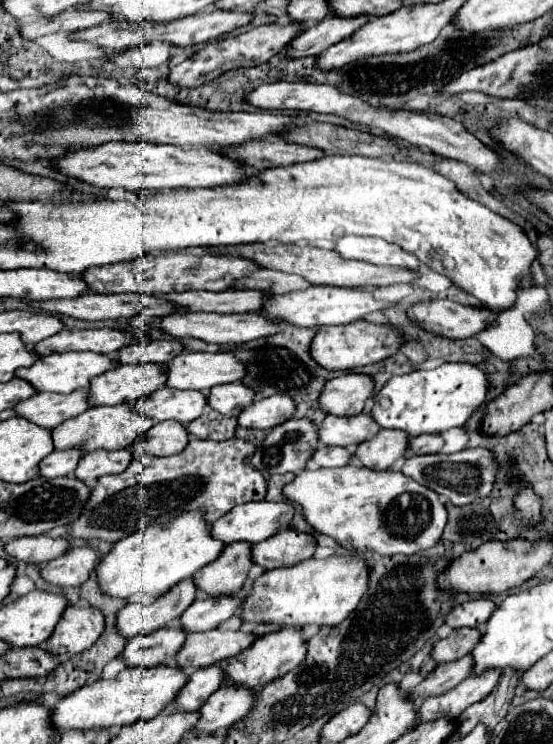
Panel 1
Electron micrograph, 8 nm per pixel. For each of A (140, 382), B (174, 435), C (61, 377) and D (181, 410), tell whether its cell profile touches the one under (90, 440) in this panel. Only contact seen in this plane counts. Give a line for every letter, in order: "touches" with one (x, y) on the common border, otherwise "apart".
A: touches (113, 404)
B: touches (142, 434)
C: apart
D: touches (142, 414)

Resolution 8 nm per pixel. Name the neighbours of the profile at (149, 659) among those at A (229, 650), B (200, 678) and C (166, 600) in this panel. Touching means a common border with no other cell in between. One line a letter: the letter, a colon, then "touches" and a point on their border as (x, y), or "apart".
A: touches (180, 649)
B: apart
C: touches (146, 634)

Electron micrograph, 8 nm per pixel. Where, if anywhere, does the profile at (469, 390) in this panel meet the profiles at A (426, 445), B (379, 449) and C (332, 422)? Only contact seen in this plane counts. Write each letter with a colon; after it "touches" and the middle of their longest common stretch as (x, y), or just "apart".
A: touches (423, 433)
B: touches (397, 429)
C: touches (375, 421)

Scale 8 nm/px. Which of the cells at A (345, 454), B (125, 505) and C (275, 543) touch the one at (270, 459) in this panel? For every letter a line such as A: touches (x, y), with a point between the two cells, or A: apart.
A: touches (315, 450)
B: touches (261, 472)
C: apart

